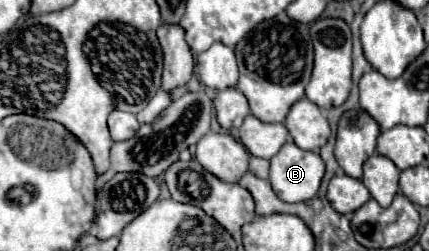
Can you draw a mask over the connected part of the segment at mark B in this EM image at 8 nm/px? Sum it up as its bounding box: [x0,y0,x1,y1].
[269,141,325,203]

